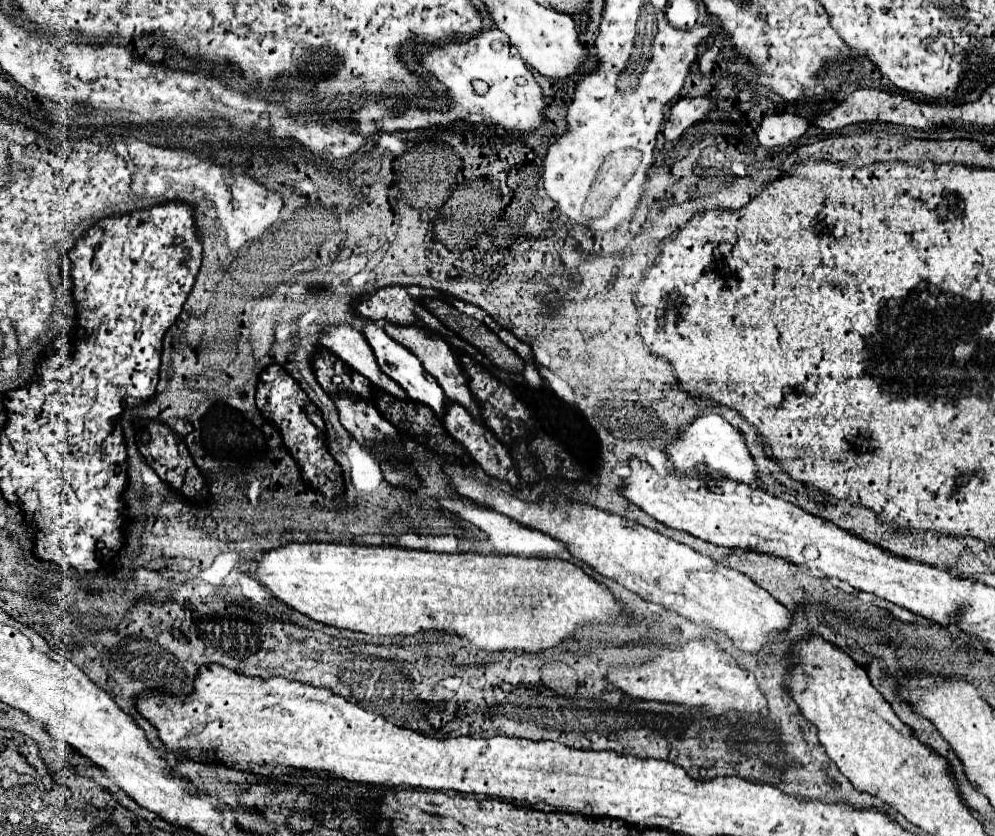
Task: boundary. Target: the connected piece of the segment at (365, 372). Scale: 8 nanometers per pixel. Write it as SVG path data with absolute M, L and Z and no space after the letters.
M345 324L345 326L327 326L327 330L321 334L321 344L333 356L341 358L349 368L353 368L355 372L359 372L361 376L371 380L383 392L387 392L387 394L391 394L399 400L403 400L403 398L409 400L407 392L383 374L383 370L379 368L379 364L373 356L371 346L367 346L367 340L363 338L363 334L359 330L351 328L349 324Z

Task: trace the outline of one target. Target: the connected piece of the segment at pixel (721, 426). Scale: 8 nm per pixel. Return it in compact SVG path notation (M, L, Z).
M707 414L707 416L695 418L691 424L683 426L683 432L677 438L677 442L667 446L667 454L673 460L673 464L677 466L677 470L685 472L687 476L695 476L695 470L699 466L705 466L707 472L717 470L723 478L731 478L735 482L741 482L741 484L747 484L753 488L761 486L759 478L757 478L759 468L747 448L743 432L737 430L735 426L731 426L729 422L725 422L717 414Z

